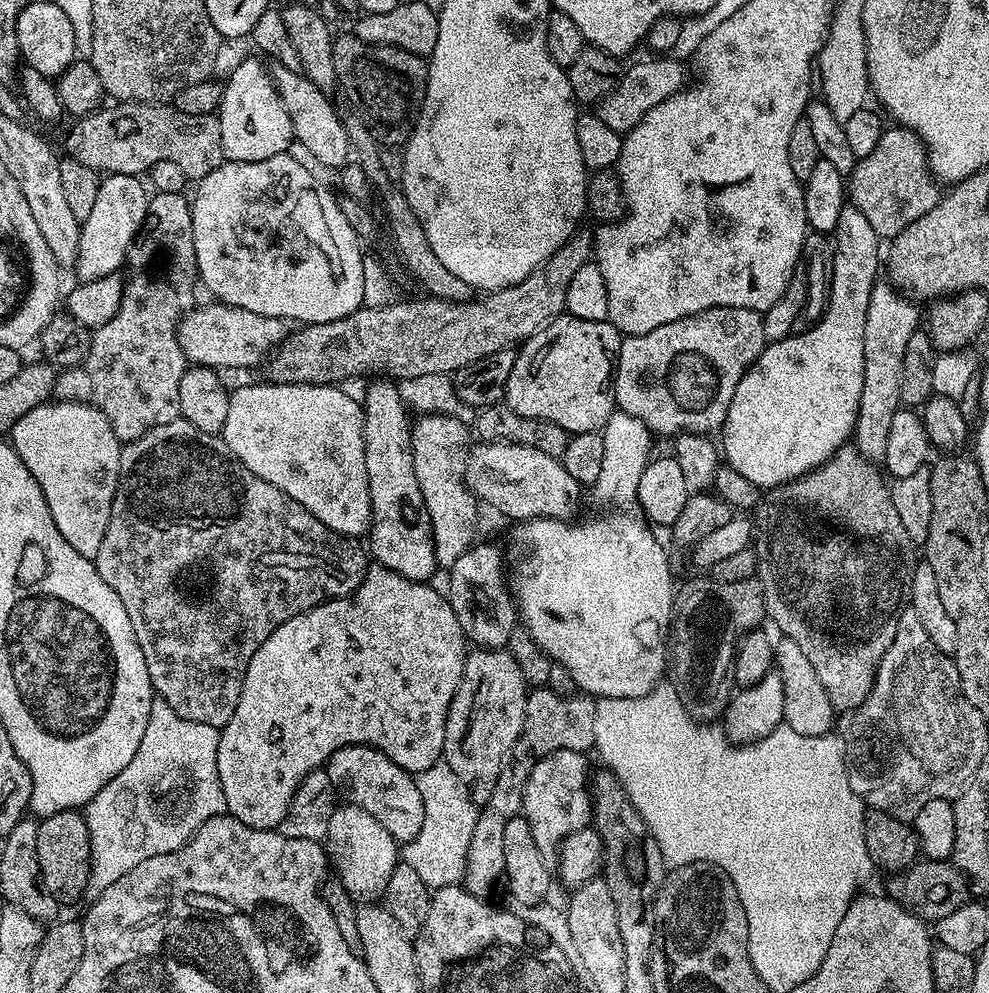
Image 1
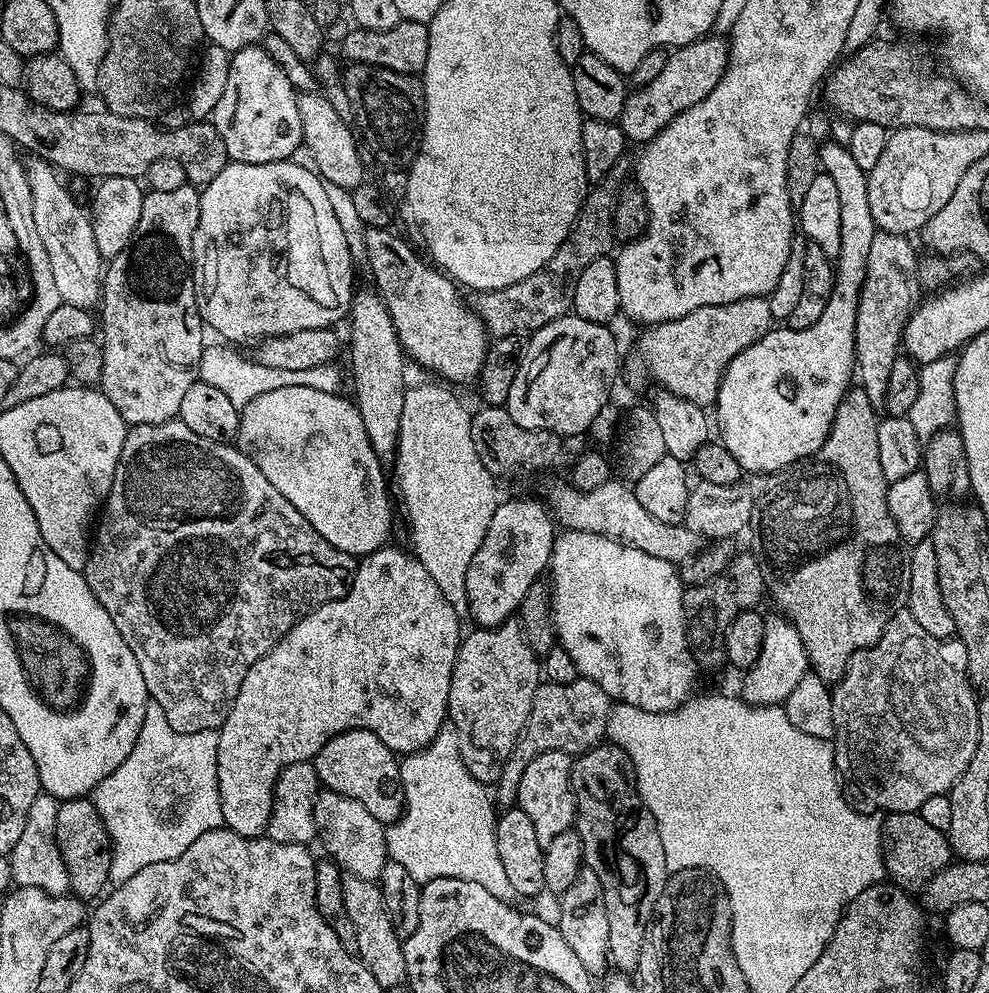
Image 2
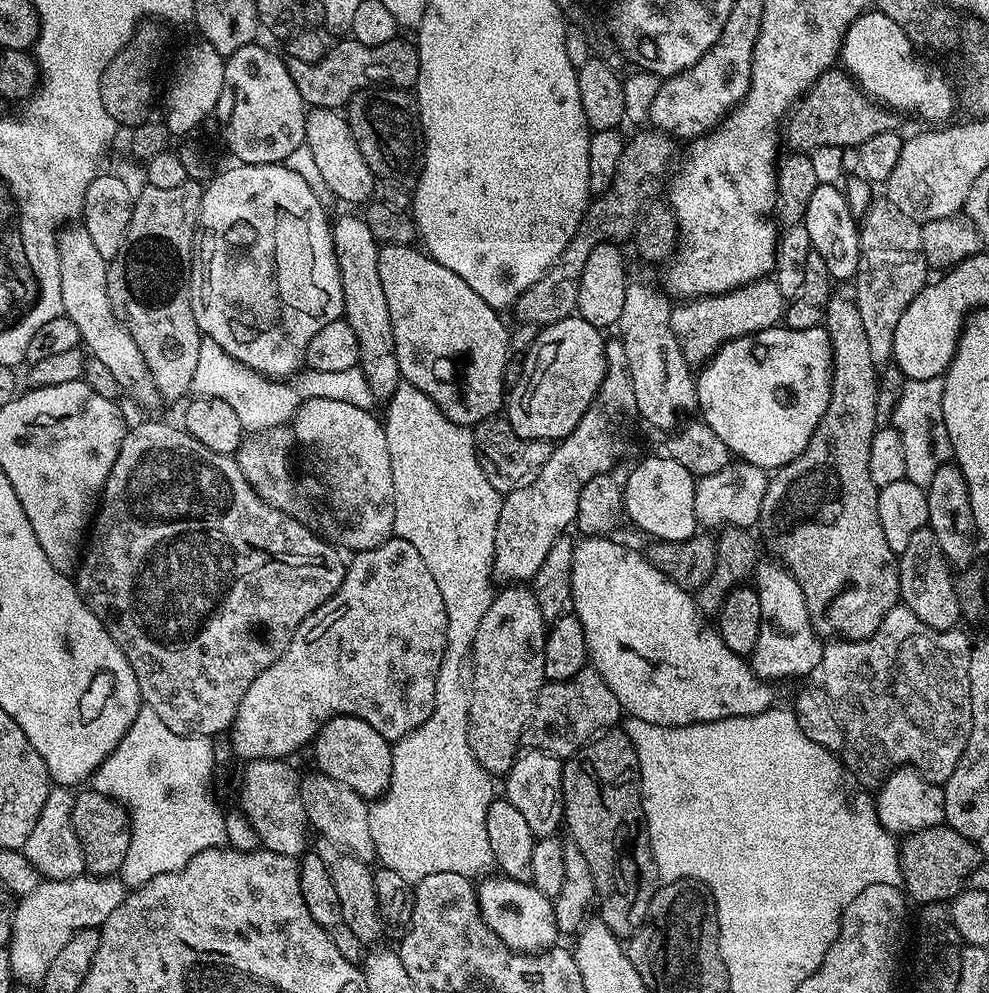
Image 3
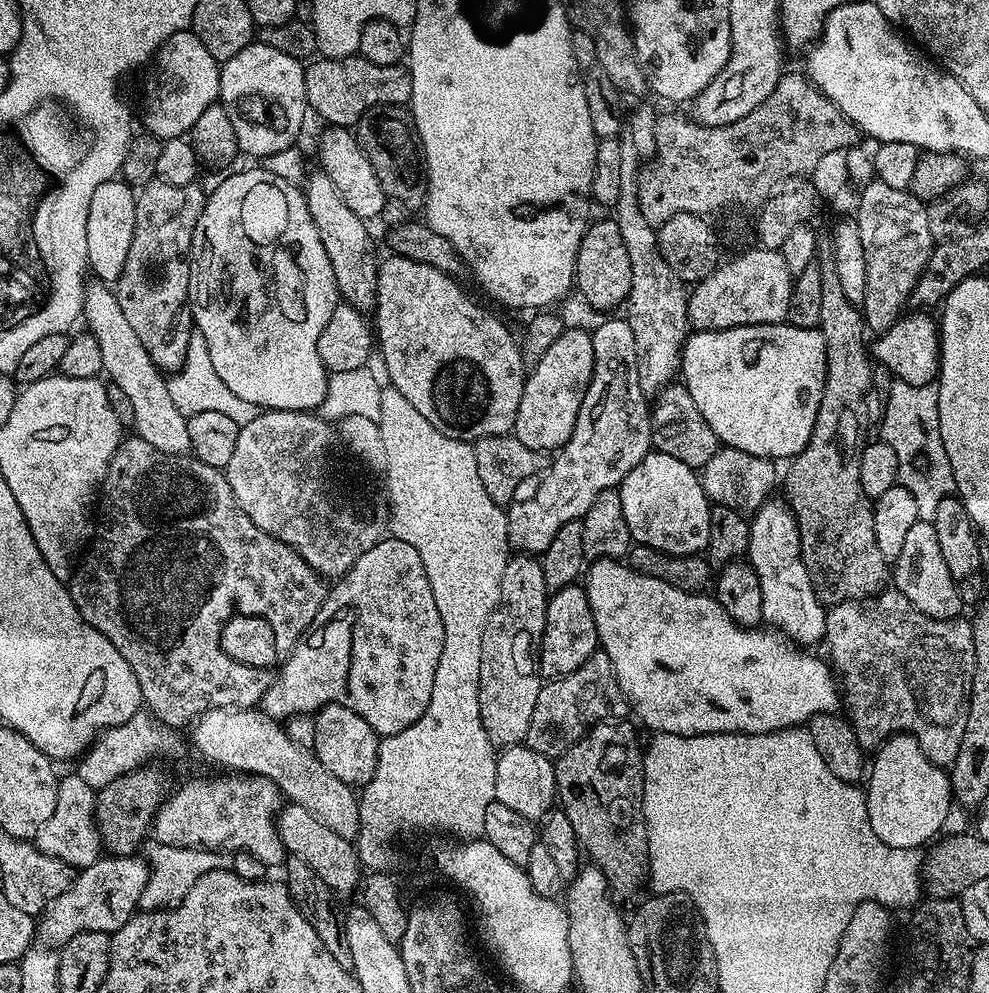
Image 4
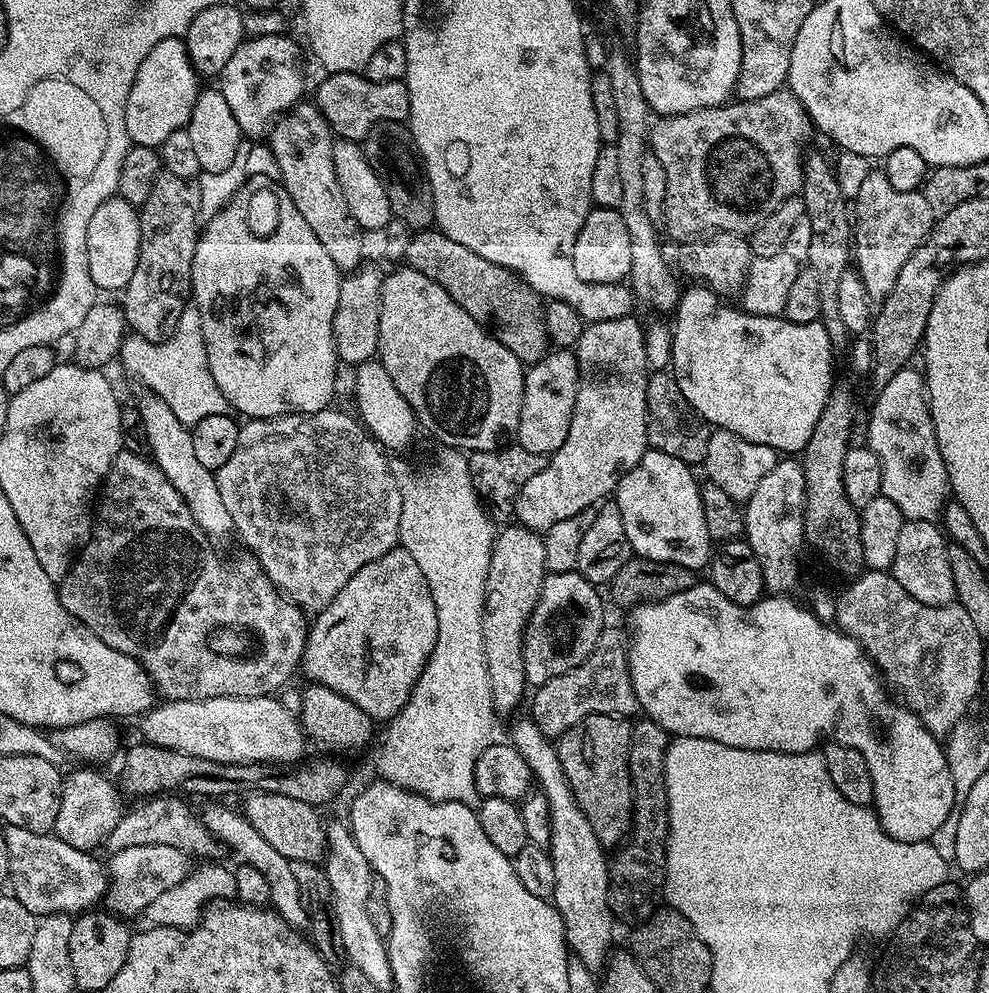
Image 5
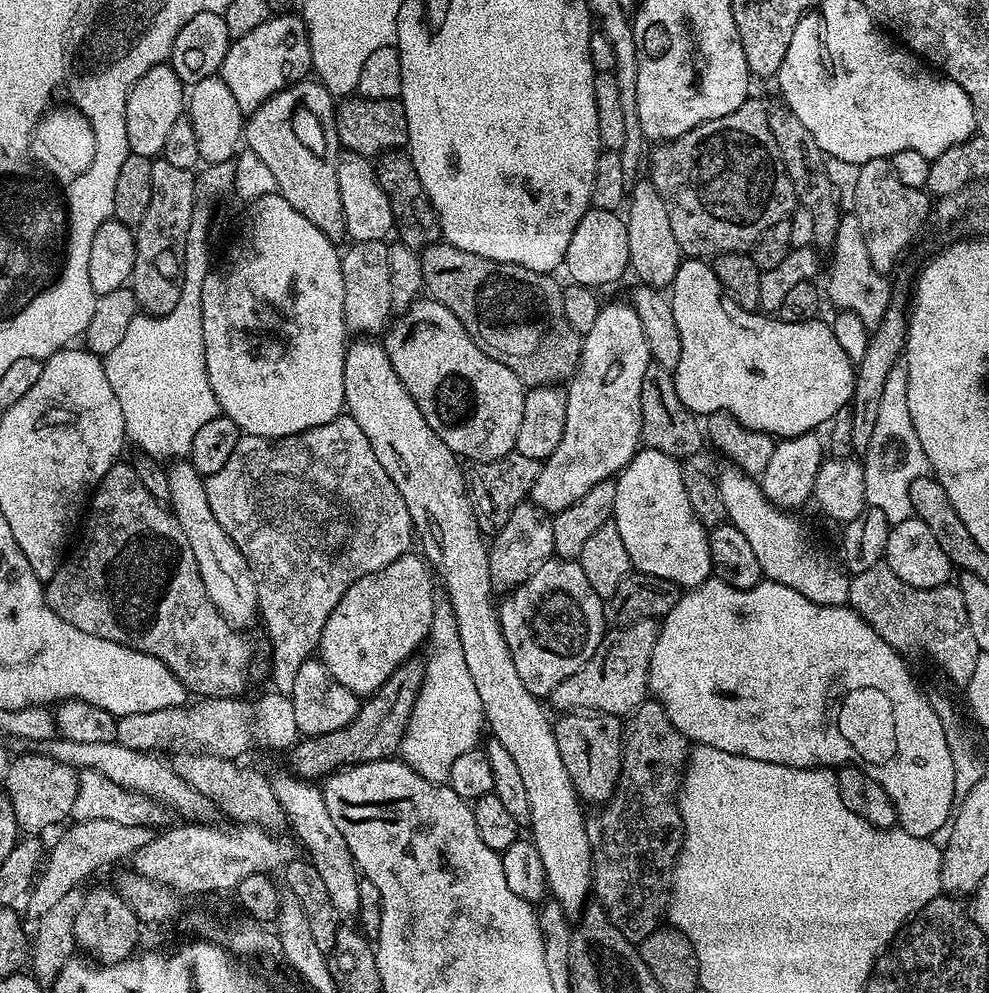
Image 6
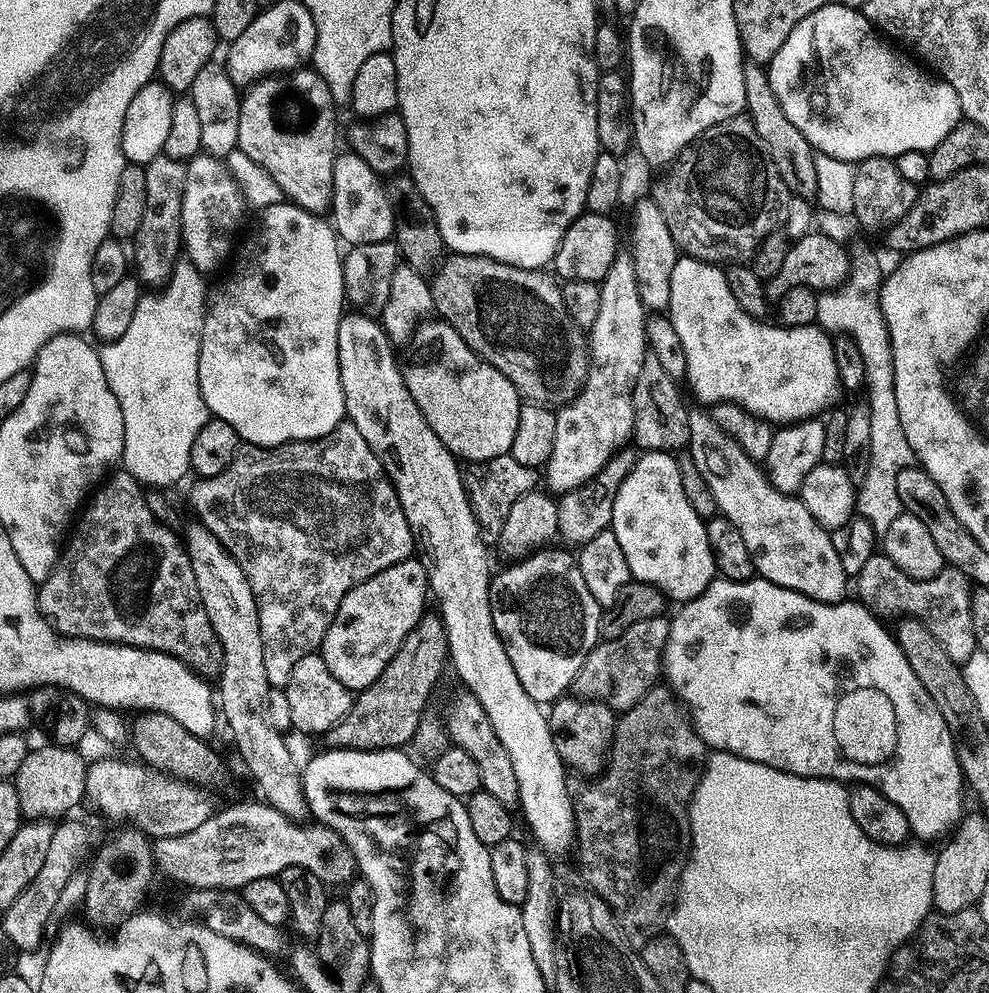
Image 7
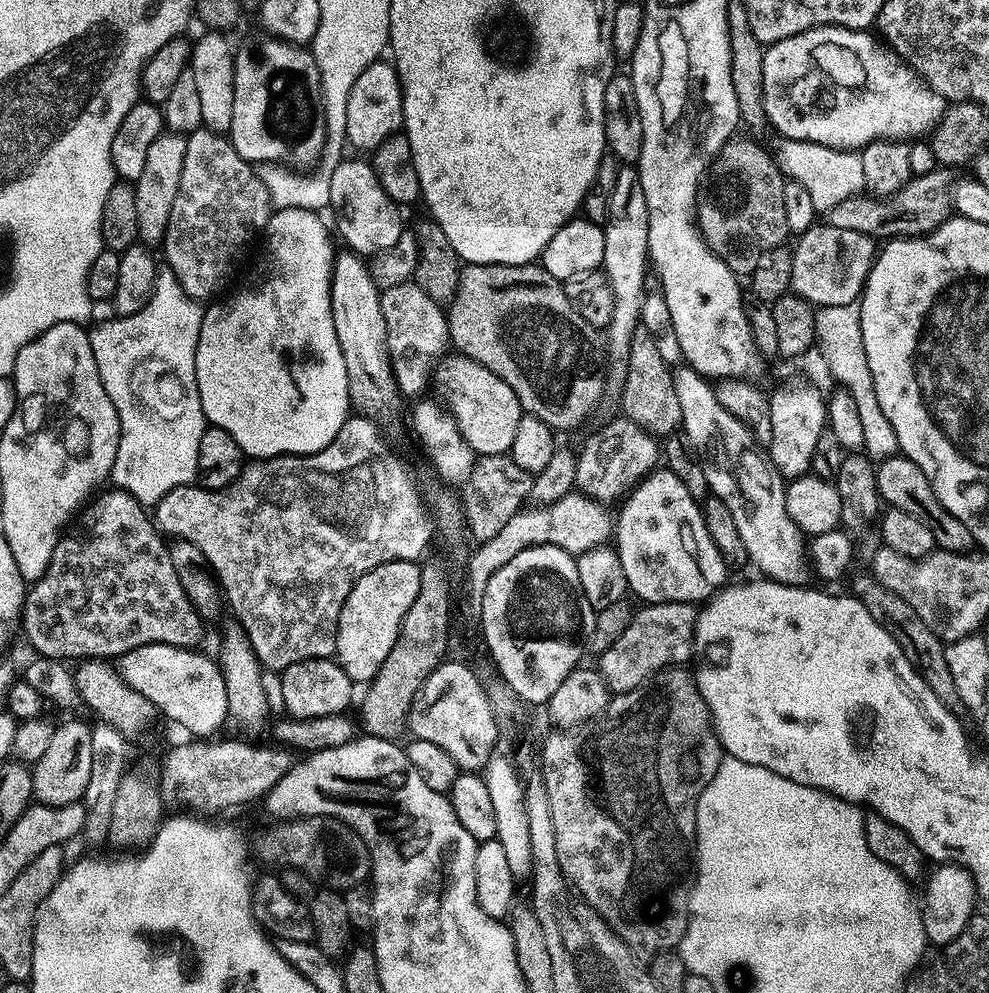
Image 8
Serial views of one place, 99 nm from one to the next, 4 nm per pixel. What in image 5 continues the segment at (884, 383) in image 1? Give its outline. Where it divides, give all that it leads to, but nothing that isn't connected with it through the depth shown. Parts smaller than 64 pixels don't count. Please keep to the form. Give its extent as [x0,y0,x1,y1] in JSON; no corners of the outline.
[854,170,933,302]

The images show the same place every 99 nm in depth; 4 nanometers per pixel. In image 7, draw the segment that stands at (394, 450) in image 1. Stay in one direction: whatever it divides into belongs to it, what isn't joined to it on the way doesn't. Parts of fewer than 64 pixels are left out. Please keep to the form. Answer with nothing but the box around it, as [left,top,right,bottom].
[239,66,338,214]

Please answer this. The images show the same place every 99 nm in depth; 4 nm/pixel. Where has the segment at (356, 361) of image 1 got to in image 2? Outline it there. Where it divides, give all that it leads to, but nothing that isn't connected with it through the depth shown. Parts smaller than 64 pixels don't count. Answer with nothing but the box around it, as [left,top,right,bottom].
[470,186,616,337]

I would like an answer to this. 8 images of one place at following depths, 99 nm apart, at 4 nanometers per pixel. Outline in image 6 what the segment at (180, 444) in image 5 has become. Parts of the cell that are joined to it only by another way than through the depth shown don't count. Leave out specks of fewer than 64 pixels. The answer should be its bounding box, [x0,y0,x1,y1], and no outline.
[167,458,258,630]

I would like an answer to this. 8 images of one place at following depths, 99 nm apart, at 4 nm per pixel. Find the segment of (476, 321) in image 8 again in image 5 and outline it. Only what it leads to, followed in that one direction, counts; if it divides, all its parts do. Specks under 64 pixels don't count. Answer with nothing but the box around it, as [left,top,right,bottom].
[404,227,550,366]

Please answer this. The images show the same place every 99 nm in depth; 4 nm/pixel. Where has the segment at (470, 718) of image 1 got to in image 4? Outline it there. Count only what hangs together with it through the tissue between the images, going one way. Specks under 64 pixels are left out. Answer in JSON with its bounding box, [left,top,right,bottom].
[478,554,550,746]

